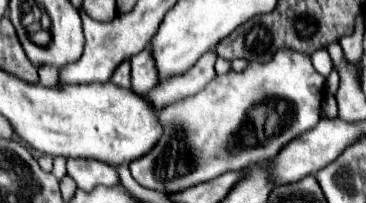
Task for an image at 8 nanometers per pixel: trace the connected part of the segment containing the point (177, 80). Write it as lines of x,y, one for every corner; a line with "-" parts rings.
208,50
186,74
168,78
156,88
152,88
152,92
148,92
148,100
152,100
152,104
156,104
160,110
164,104
172,104
174,100
182,100
184,96
196,94
200,88
204,88
216,78
216,58
216,52

